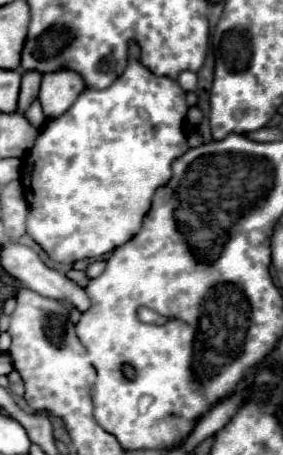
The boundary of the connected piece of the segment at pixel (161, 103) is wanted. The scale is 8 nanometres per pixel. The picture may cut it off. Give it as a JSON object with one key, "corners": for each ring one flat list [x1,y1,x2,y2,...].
{"corners":[[132,43,130,49,128,49,128,67,126,67,126,71,106,89,88,89,86,87,66,113,62,113,56,119,50,119,44,125,44,129,36,137,34,147,22,157,22,177,20,179,22,179,24,195,26,195,26,201,28,201,26,233,46,251,46,255,52,261,58,261,58,263,74,263,78,259,96,259,96,257,102,257,104,253,114,251,116,247,124,245,126,241,130,241,140,231,140,225,142,225,146,213,150,211,154,191,170,181,170,177,172,177,170,165,172,165,172,161,188,151,186,127,184,127,186,113,188,113,186,91,178,85,176,79,156,77,150,69,144,69,144,65,140,65,140,47,136,43]]}

